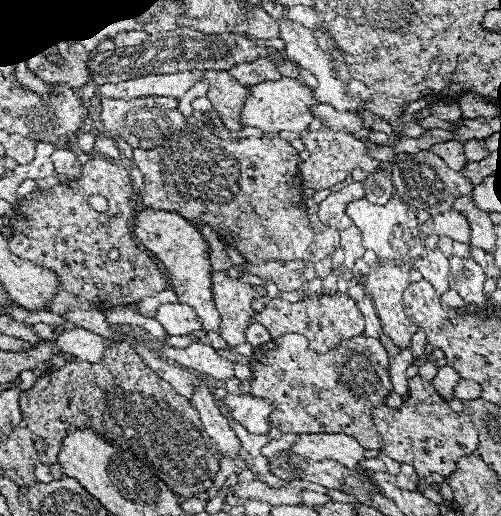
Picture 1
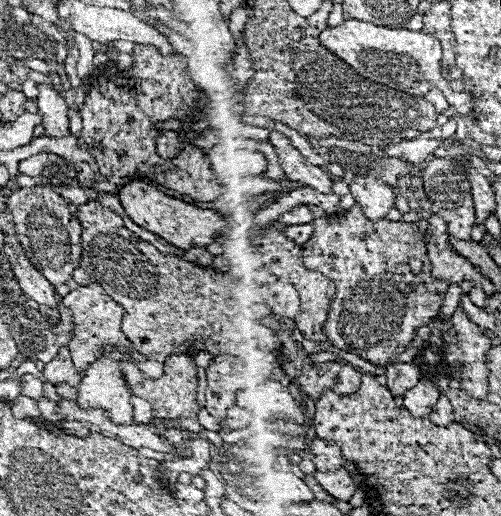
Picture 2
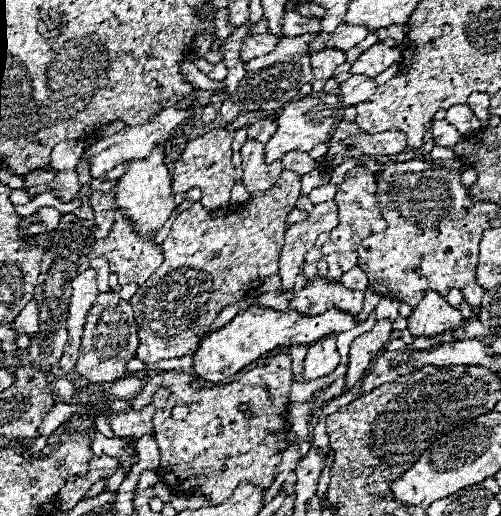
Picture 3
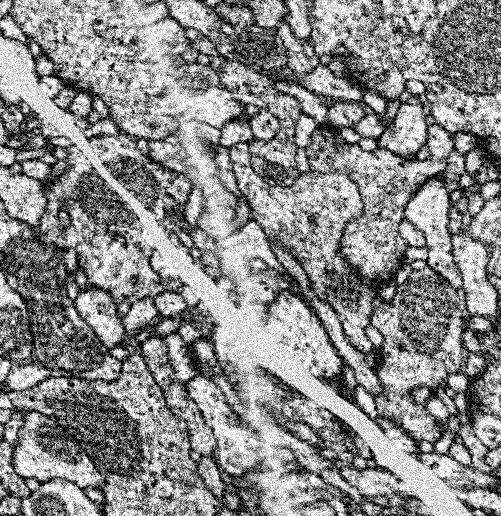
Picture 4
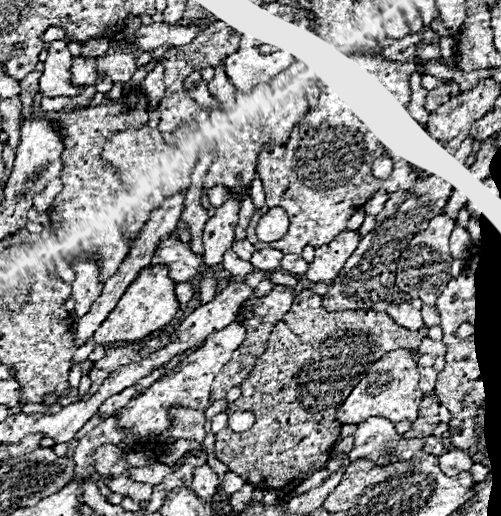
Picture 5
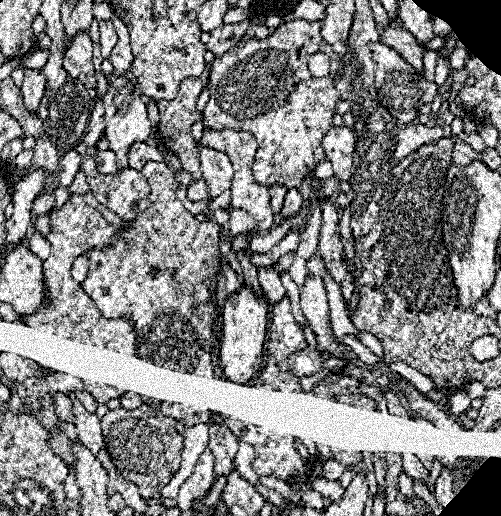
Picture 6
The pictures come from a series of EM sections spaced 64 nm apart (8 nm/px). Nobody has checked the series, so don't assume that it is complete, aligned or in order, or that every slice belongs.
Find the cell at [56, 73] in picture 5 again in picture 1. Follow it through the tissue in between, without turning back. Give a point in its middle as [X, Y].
[284, 104]

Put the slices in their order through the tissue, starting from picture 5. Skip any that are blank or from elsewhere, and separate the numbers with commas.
5, 4, 6, 2, 3, 1

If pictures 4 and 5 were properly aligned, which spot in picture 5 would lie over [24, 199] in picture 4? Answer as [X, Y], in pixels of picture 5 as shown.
[445, 136]

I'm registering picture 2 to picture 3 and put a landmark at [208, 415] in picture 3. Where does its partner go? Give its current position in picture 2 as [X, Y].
[128, 145]

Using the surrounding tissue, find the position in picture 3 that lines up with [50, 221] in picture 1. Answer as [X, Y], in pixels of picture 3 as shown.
[191, 462]

